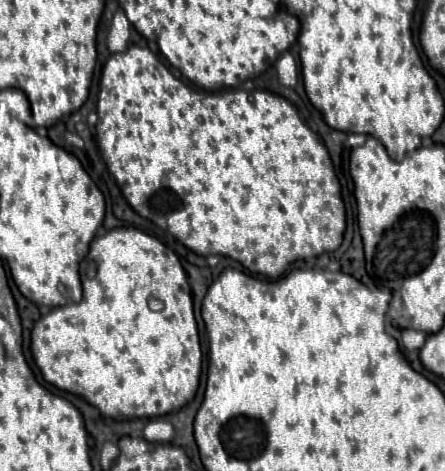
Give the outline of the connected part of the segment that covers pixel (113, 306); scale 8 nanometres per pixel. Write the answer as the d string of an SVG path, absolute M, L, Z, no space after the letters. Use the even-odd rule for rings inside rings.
M115 228L109 230L103 236L97 236L91 242L89 254L87 258L81 262L81 284L83 284L83 304L65 304L59 308L53 308L47 316L39 318L33 326L31 332L31 352L33 358L37 360L37 366L43 372L43 378L67 392L79 394L81 398L85 398L89 404L97 406L101 410L103 416L115 418L115 420L123 420L123 418L157 418L157 416L165 416L173 410L179 410L181 406L185 406L189 400L195 398L197 388L199 388L199 376L201 376L201 362L203 362L203 352L201 352L201 344L199 344L199 332L197 332L197 322L195 322L195 314L193 314L193 298L191 298L191 288L189 288L189 280L187 280L187 272L183 270L177 254L167 248L165 244L161 244L157 238L135 230L135 228ZM149 298L157 298L163 302L161 310L151 310L149 308Z

